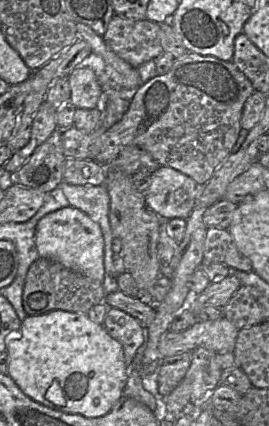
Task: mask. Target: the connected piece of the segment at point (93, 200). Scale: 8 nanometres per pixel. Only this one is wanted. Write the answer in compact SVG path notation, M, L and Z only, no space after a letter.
M62 181L59 185L65 194L69 205L81 210L91 220L99 224L104 238L104 268L102 281L107 294L119 290L117 274L114 271L112 250L113 234L109 222L110 197L105 185L71 185Z

